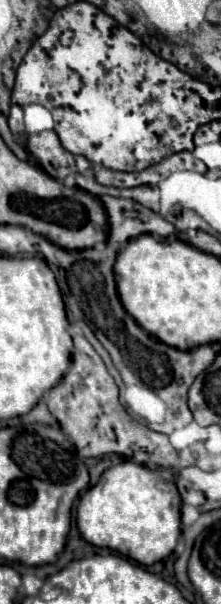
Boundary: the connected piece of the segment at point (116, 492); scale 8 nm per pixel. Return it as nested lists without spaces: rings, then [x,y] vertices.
[[[123,459],[102,472],[96,486],[88,488],[76,508],[76,524],[82,538],[98,548],[116,550],[140,564],[166,558],[180,536],[180,496],[172,480],[162,480],[144,464]]]

